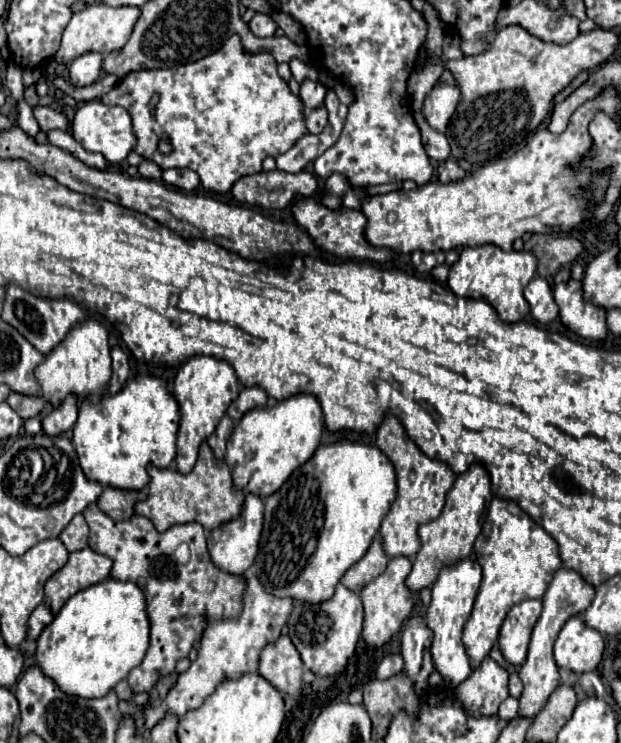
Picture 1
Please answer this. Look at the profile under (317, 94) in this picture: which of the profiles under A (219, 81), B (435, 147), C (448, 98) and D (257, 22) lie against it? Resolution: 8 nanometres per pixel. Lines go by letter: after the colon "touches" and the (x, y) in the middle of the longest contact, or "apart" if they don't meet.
A: touches (303, 102)
B: apart
C: apart
D: apart

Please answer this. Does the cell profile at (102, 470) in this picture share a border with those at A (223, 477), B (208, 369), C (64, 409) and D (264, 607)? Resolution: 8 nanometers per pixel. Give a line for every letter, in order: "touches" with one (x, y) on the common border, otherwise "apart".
A: touches (157, 467)
B: touches (178, 426)
C: touches (76, 416)
D: apart

